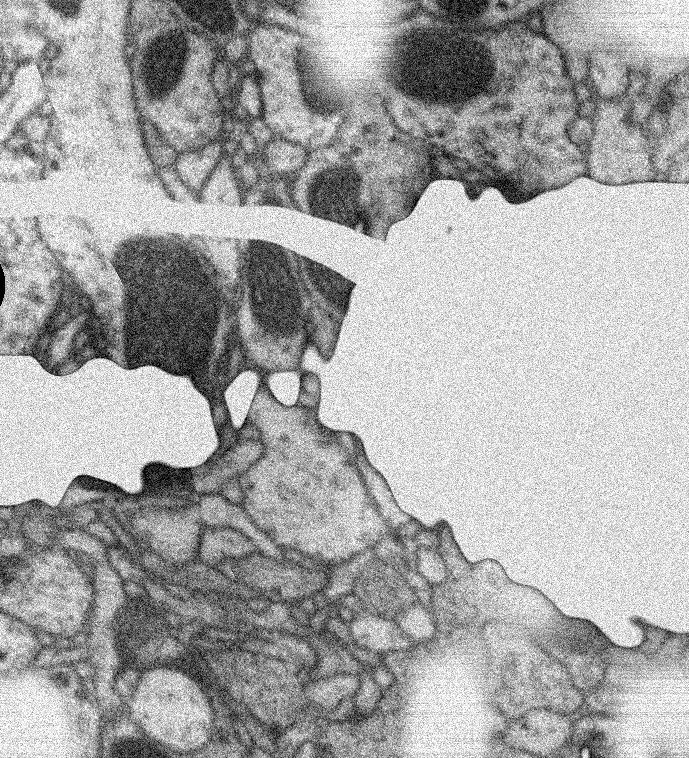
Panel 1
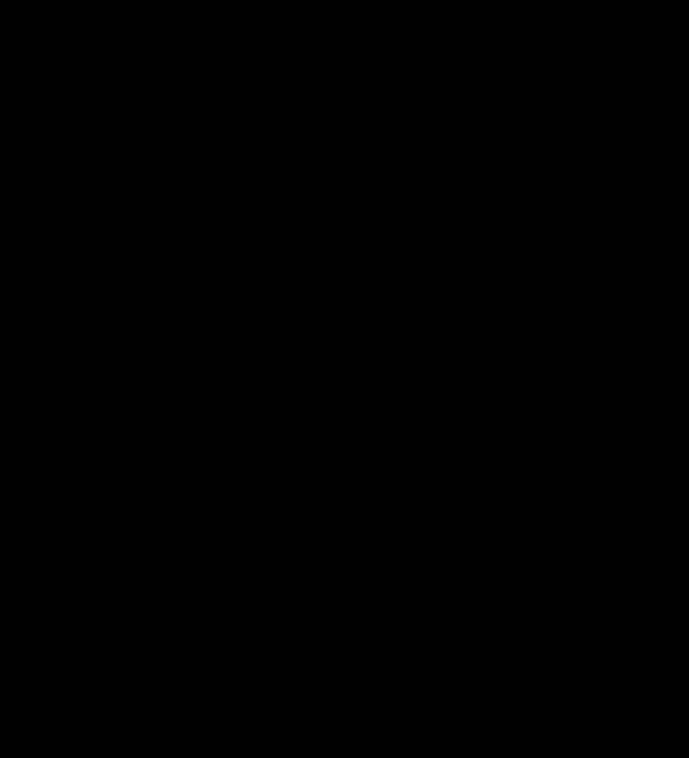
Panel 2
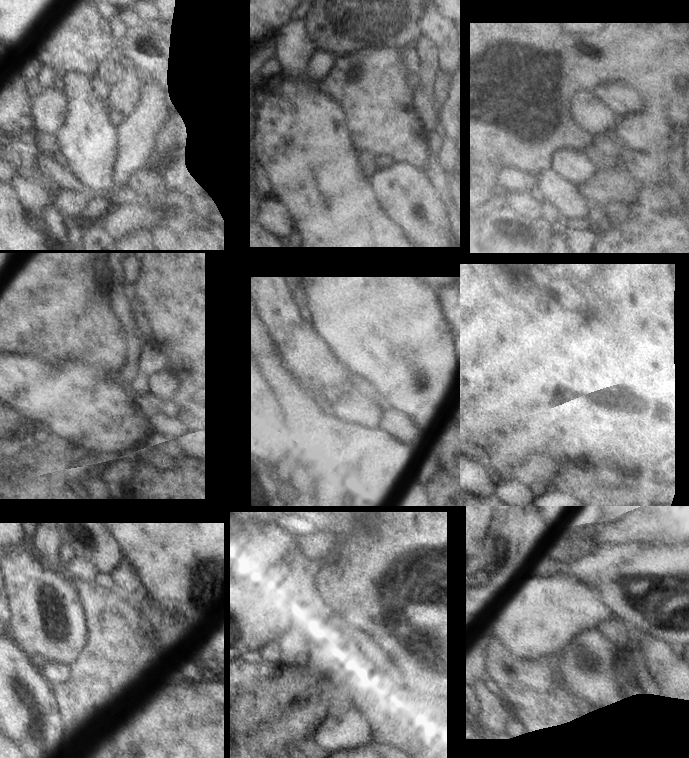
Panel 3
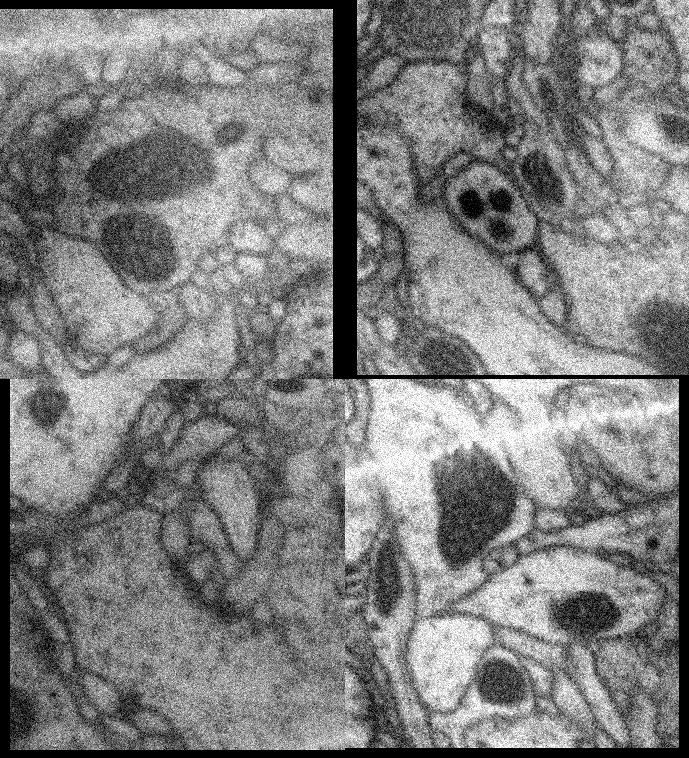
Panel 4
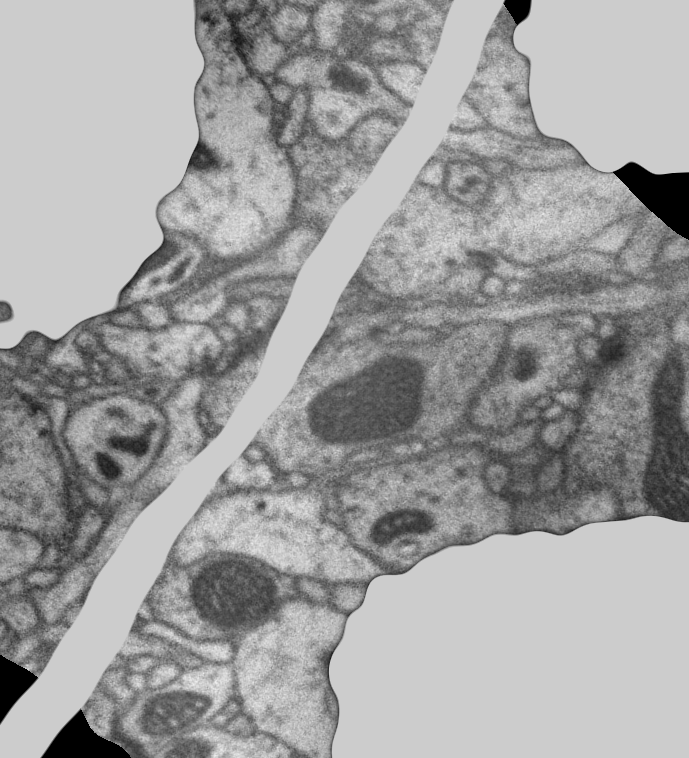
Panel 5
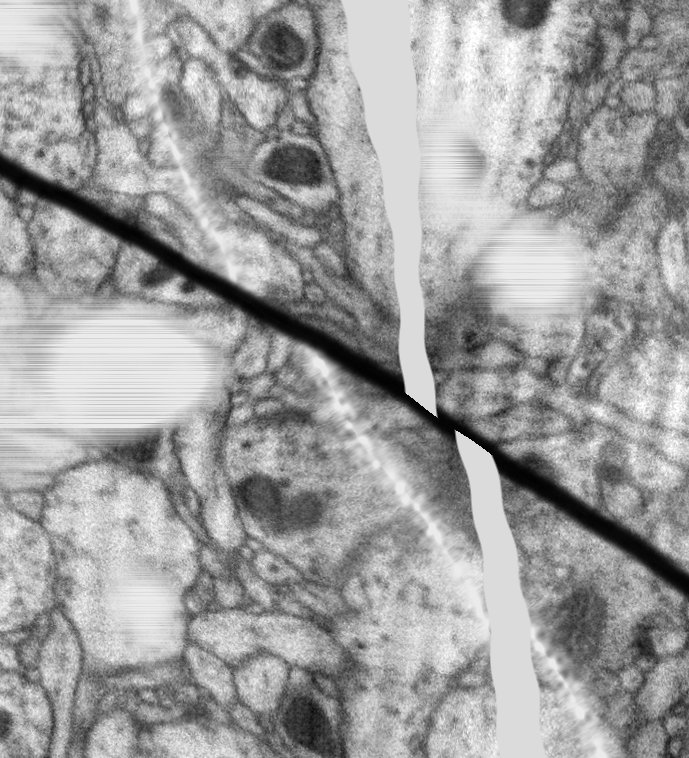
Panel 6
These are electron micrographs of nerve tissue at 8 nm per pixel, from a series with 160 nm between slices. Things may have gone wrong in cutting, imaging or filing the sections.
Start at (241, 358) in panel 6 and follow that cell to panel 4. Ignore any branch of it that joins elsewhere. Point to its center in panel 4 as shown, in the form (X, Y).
(531, 274)

